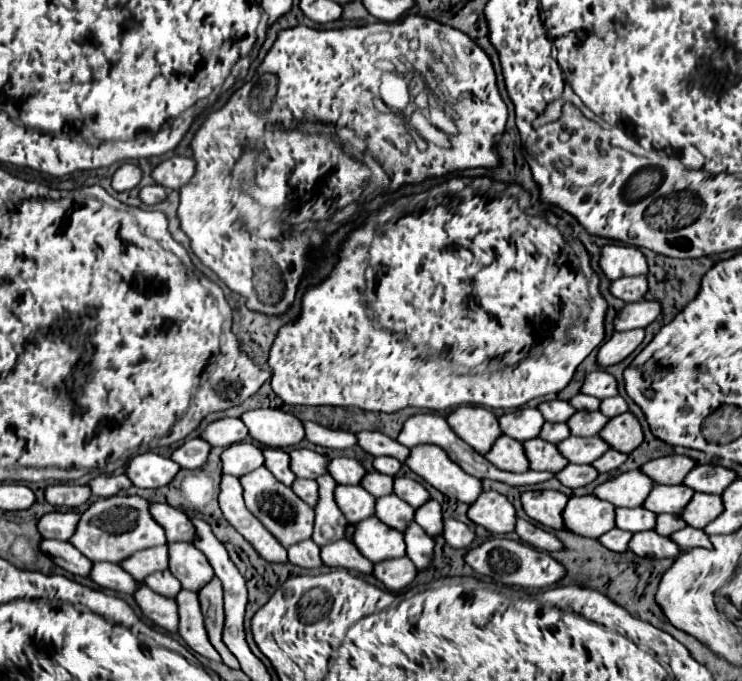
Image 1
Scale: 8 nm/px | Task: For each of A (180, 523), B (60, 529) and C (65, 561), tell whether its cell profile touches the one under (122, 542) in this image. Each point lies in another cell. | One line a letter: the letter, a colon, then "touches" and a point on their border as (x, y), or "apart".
A: touches (158, 522)
B: touches (76, 528)
C: touches (81, 551)

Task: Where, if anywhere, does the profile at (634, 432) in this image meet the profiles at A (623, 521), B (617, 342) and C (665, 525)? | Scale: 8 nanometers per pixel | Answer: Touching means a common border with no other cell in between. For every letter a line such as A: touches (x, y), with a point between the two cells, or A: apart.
A: apart
B: apart
C: apart

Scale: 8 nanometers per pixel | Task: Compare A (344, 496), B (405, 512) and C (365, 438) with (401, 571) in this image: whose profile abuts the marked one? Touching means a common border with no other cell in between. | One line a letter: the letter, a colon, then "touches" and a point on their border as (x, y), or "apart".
A: apart
B: apart
C: apart

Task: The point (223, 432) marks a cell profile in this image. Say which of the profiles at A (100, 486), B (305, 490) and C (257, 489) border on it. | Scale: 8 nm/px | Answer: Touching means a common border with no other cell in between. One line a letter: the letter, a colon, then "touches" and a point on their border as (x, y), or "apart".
A: apart
B: apart
C: apart

